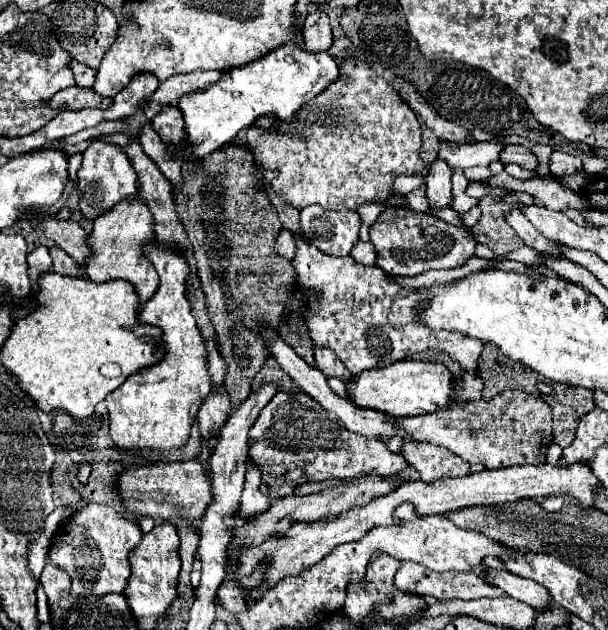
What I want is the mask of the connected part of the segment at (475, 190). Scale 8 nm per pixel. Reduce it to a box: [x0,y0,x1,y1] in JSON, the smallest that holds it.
[469,183,505,199]

